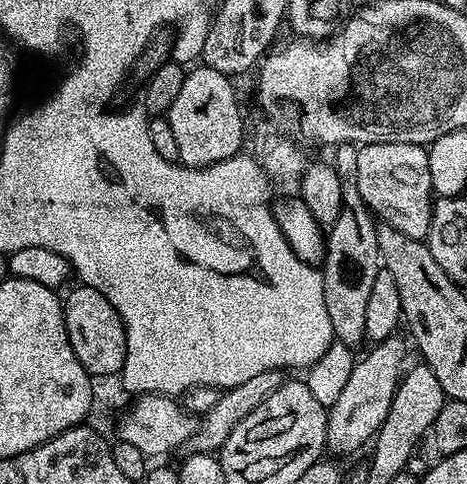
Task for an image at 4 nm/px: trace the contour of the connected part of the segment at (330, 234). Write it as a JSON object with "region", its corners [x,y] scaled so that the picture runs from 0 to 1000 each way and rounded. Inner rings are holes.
{"region":[[[730,295],[711,314],[709,341],[730,368],[732,434],[722,446],[722,459],[707,465],[700,479],[683,601],[692,616],[687,636],[711,692],[728,709],[756,719],[784,700],[784,634],[816,539],[807,508],[807,463],[764,386],[767,300]]]}

